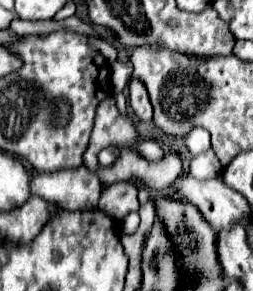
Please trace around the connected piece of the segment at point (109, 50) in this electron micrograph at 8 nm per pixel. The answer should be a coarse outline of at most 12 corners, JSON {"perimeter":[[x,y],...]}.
{"perimeter":[[89,38],[111,62],[117,60],[117,48],[99,38]]}

